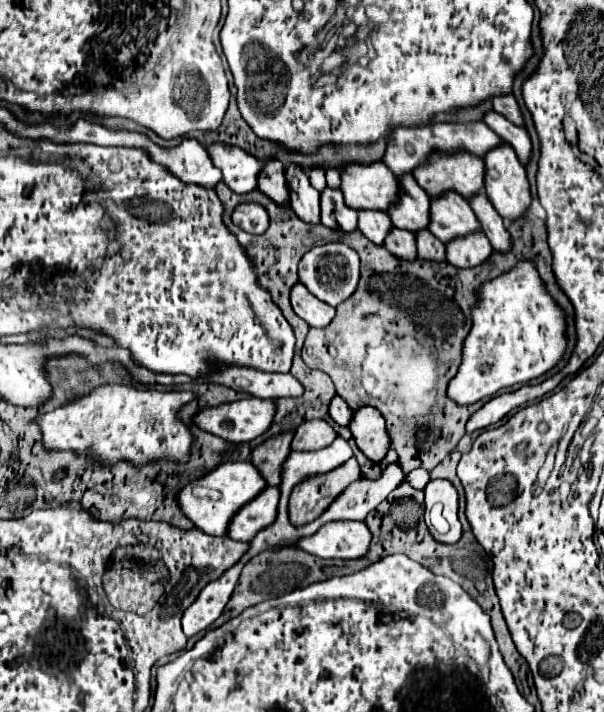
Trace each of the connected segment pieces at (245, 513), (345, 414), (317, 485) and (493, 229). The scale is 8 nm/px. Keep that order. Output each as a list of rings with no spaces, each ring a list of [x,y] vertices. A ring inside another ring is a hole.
[[[264,487],[262,495],[258,499],[252,499],[252,503],[246,503],[234,519],[230,519],[230,527],[226,529],[226,535],[236,541],[250,541],[262,527],[270,525],[276,519],[276,505],[278,505],[280,491],[276,487]]]
[[[334,395],[330,401],[330,417],[338,425],[348,425],[348,421],[352,417],[352,409],[346,405],[346,401],[340,395]]]
[[[350,457],[342,467],[336,467],[334,471],[312,475],[296,483],[288,503],[290,521],[294,525],[314,521],[334,501],[334,497],[338,497],[348,487],[348,483],[358,479],[358,475],[360,465],[356,457]]]
[[[478,193],[476,197],[472,195],[468,199],[468,203],[470,203],[476,219],[480,221],[484,235],[492,243],[492,247],[496,251],[508,251],[510,249],[510,235],[508,235],[508,231],[504,227],[504,219],[498,215],[494,205],[488,201],[488,197]]]

